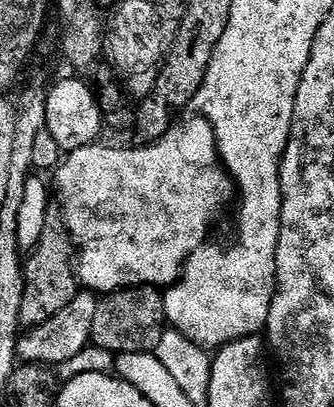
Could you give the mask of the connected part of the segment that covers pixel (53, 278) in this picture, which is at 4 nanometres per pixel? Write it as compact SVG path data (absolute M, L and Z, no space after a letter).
M55 210L49 211L37 250L26 257L23 265L25 294L21 294L19 322L24 329L36 328L41 326L41 322L49 322L53 314L65 310L65 306L69 306L69 302L73 302L73 298L79 295L81 285L77 279L77 268L73 263L72 252L71 235L67 233L62 215Z

